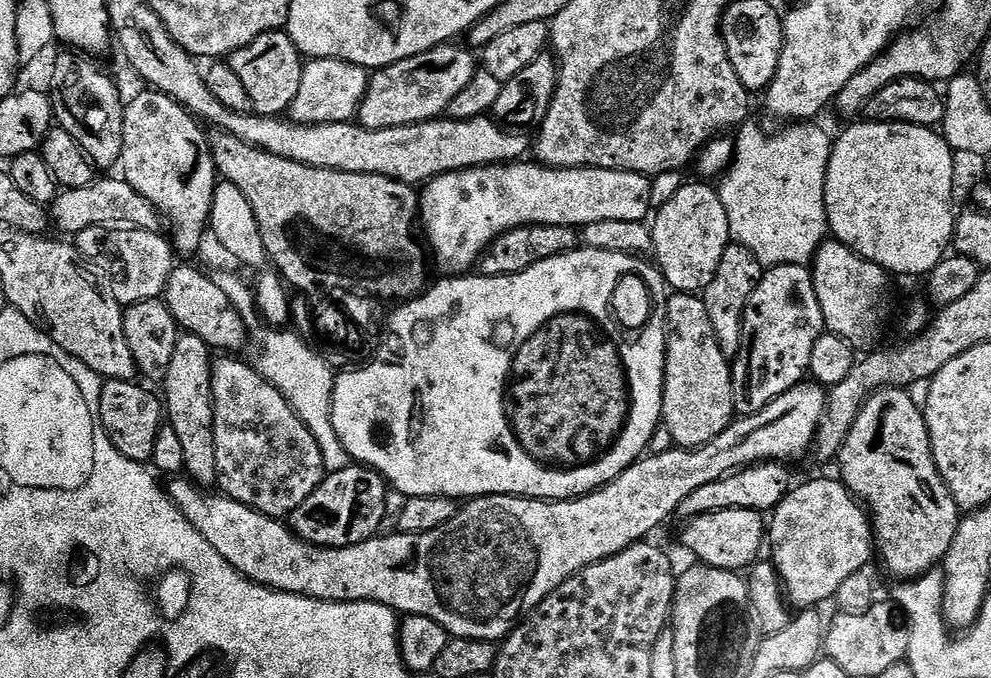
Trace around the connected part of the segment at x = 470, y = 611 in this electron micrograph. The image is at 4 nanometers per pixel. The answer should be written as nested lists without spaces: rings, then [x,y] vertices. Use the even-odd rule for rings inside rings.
[[[801,382],[786,394],[774,398],[765,408],[758,410],[758,414],[733,419],[732,424],[726,426],[726,430],[722,430],[722,434],[718,434],[718,438],[706,442],[706,446],[702,446],[701,448],[677,448],[672,446],[669,447],[669,452],[660,452],[657,456],[645,455],[643,458],[637,460],[635,464],[631,464],[621,476],[608,481],[603,488],[597,488],[595,492],[588,492],[585,496],[577,496],[575,500],[537,500],[527,496],[478,496],[469,499],[465,503],[468,505],[465,508],[463,505],[454,514],[454,518],[450,518],[450,522],[446,522],[446,526],[438,526],[438,530],[426,530],[426,534],[406,534],[405,532],[397,531],[395,533],[396,536],[377,534],[366,542],[355,544],[354,546],[346,546],[345,548],[323,548],[317,544],[299,540],[295,532],[292,531],[291,527],[283,519],[262,514],[242,502],[232,500],[223,494],[217,494],[215,491],[202,490],[199,484],[193,484],[187,478],[181,478],[181,480],[176,480],[180,478],[169,479],[169,484],[166,484],[166,494],[172,499],[172,504],[178,506],[180,513],[194,526],[194,530],[198,530],[198,534],[202,534],[202,538],[206,538],[206,542],[210,542],[210,546],[214,546],[214,550],[218,550],[218,554],[222,554],[222,558],[226,558],[226,562],[230,562],[230,566],[234,566],[234,570],[238,570],[248,580],[253,580],[253,582],[261,584],[264,588],[272,589],[273,592],[289,592],[295,596],[305,596],[311,600],[329,600],[330,602],[369,600],[375,604],[384,604],[397,614],[430,618],[434,622],[441,624],[444,631],[453,637],[500,642],[507,637],[517,622],[523,621],[526,614],[531,614],[554,590],[558,590],[558,586],[562,586],[562,582],[566,582],[571,576],[578,574],[586,566],[590,566],[599,560],[610,558],[614,554],[626,550],[631,544],[641,543],[645,538],[651,537],[648,535],[663,520],[668,520],[672,515],[674,517],[677,515],[681,504],[686,503],[686,501],[693,499],[697,494],[707,490],[711,484],[719,484],[723,476],[731,476],[732,473],[739,472],[742,468],[751,468],[754,464],[789,462],[788,460],[802,459],[807,452],[809,455],[813,451],[816,442],[816,431],[822,422],[825,399],[826,392],[821,385],[815,382]]]

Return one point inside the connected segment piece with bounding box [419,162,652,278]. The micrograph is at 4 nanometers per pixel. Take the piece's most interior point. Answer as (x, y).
(463, 213)

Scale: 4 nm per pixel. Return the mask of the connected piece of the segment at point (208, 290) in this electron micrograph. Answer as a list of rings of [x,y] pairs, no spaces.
[[[176,266],[165,284],[162,295],[165,306],[176,320],[177,329],[202,338],[209,348],[224,354],[239,353],[248,332],[244,329],[244,320],[236,314],[237,307],[217,286],[215,279],[196,268]]]

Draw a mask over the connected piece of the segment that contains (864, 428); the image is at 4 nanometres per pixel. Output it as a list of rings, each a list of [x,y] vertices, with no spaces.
[[[902,388],[876,389],[860,408],[836,460],[837,465],[840,464],[840,479],[848,491],[864,504],[871,518],[877,559],[880,558],[896,580],[916,579],[933,571],[949,552],[960,521],[959,508],[934,462],[923,409],[909,394]]]

